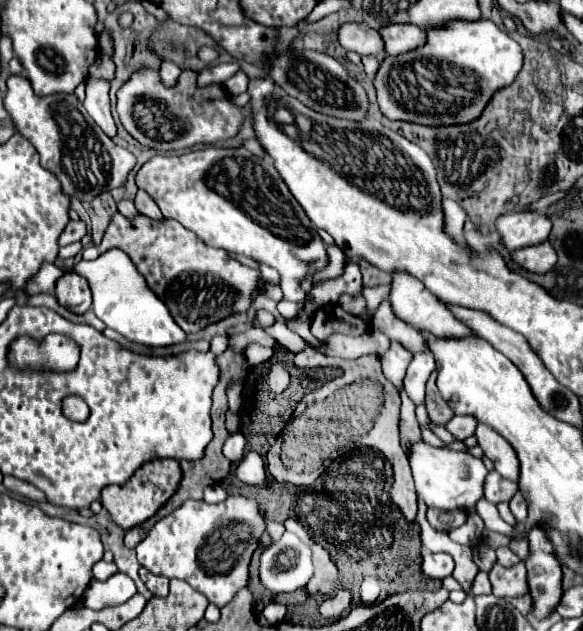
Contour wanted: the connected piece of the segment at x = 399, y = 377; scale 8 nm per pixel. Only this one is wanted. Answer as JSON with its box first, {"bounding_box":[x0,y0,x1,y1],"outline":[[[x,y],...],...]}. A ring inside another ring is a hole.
{"bounding_box":[381,342,411,390],"outline":[[[391,342],[391,348],[381,356],[383,374],[397,390],[403,390],[403,378],[409,362],[411,362],[411,352],[407,352],[399,342]]]}

